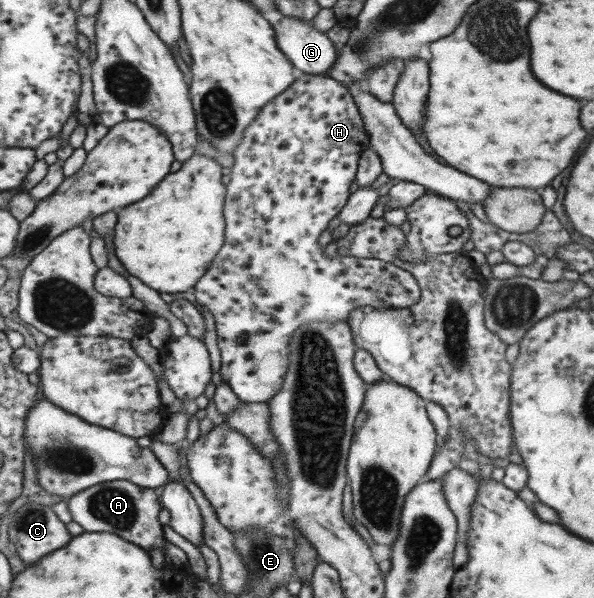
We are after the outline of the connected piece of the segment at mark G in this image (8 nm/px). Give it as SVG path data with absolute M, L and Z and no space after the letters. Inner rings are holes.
M284 17L272 27L279 50L298 73L325 76L340 57L327 34L307 21Z

